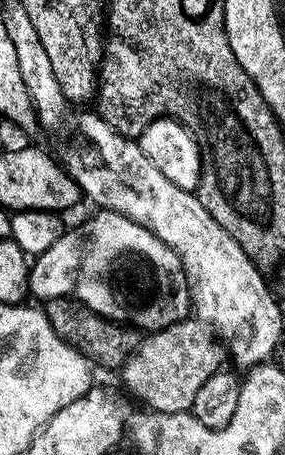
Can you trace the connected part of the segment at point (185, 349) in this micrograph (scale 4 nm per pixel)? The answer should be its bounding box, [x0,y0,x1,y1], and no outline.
[119,317,226,414]

